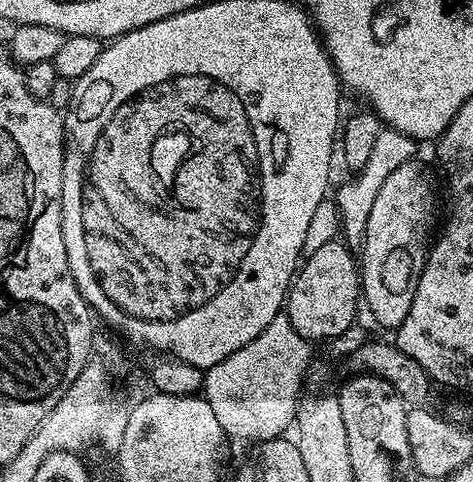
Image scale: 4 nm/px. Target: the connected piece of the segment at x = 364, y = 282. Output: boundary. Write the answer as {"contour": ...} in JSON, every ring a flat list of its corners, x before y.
{"contour":[[417,160,409,161,396,167,396,171,388,175,387,181,381,185,380,192,376,195,376,203,372,203,372,215,368,215,366,236,360,246,361,300,365,308,366,305,370,308,371,315,390,331,397,330,398,326,404,323,412,307,412,299,416,295,418,280,426,266,426,254,430,252,432,234,435,232,434,185,418,164]]}

